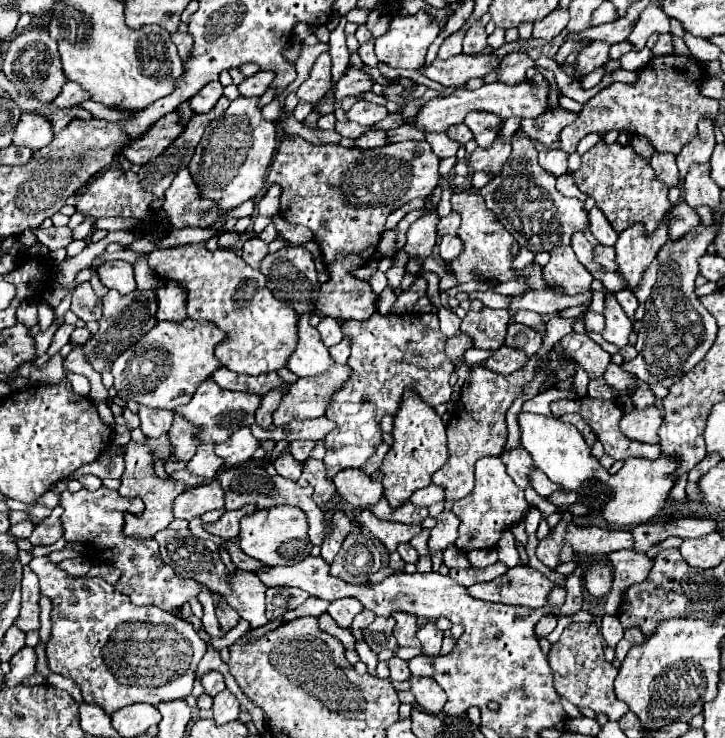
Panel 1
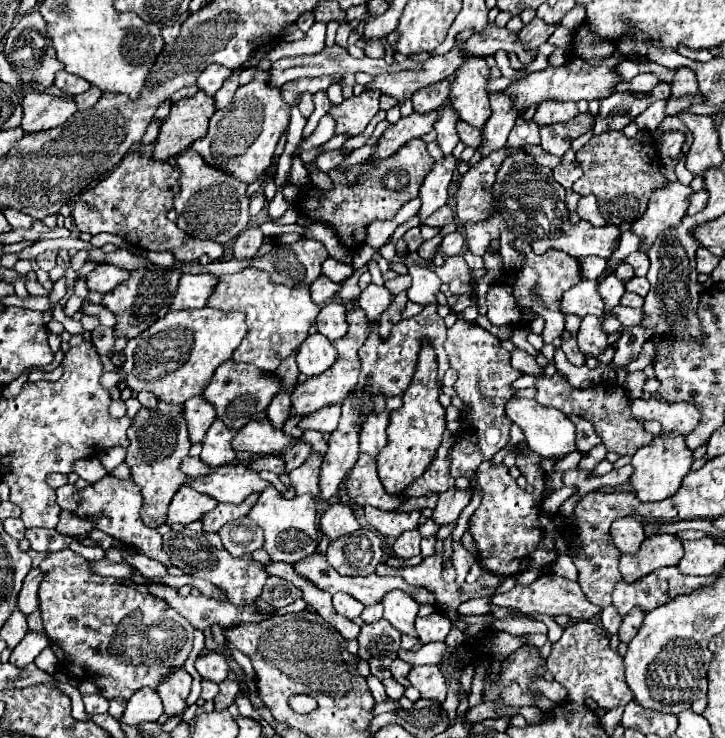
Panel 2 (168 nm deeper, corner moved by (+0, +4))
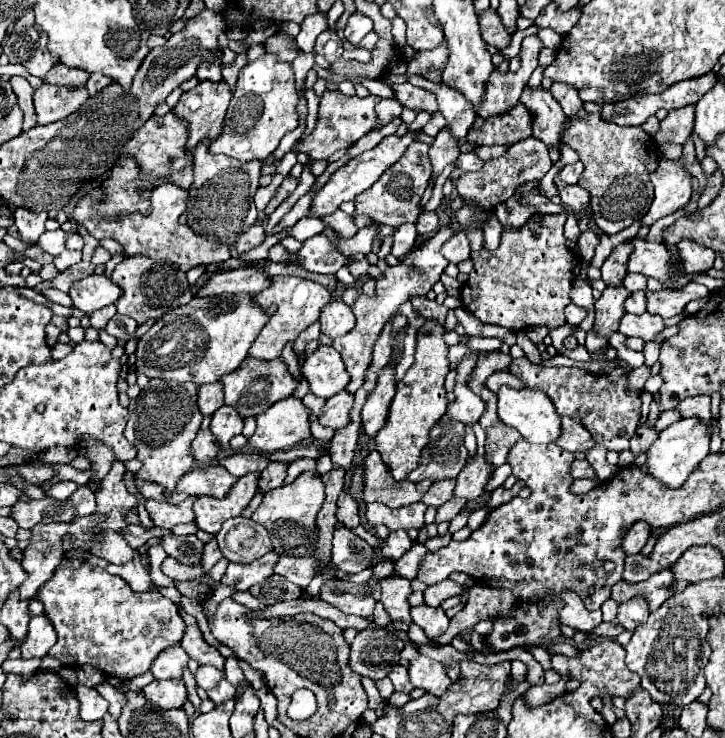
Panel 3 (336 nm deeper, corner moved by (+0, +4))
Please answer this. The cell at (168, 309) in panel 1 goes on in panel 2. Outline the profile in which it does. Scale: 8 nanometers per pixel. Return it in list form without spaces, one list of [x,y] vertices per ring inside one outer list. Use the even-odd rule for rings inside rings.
[[[182,274],[178,282],[178,290],[174,294],[172,310],[184,310],[184,308],[202,308],[206,304],[208,294],[212,292],[216,284],[216,276],[212,274]]]

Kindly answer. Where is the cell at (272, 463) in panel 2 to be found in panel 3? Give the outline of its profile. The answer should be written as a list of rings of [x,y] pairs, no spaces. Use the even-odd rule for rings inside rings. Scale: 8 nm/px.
[[[238,452],[238,454],[230,454],[230,456],[220,458],[218,464],[224,466],[232,476],[240,478],[246,472],[262,472],[268,466],[268,460],[264,456],[260,456],[260,454]]]

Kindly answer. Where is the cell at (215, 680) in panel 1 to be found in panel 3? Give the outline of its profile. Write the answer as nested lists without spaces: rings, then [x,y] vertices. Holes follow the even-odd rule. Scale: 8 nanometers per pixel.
[[[186,626],[184,638],[180,644],[188,652],[188,656],[194,658],[198,664],[210,664],[216,668],[224,668],[224,658],[220,656],[220,652],[214,646],[210,646],[202,638],[202,632],[198,626]]]

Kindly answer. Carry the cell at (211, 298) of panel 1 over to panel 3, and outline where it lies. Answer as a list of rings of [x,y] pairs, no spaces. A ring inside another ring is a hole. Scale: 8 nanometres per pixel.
[[[294,276],[272,278],[272,286],[262,290],[262,294],[256,296],[256,302],[260,302],[262,306],[276,304],[278,310],[274,312],[274,316],[270,316],[268,324],[262,328],[262,332],[254,340],[254,344],[250,348],[250,356],[262,358],[262,360],[280,358],[284,344],[290,340],[296,340],[302,330],[306,330],[310,324],[314,324],[320,316],[322,306],[326,306],[330,300],[332,300],[332,292],[326,286],[316,284],[312,280],[302,280],[302,278],[294,278]]]

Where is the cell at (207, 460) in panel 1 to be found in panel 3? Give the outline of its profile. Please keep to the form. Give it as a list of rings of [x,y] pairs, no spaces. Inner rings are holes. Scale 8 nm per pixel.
[[[222,406],[214,412],[210,432],[216,436],[218,444],[222,448],[228,448],[228,442],[232,436],[240,434],[244,428],[244,418],[230,406]]]

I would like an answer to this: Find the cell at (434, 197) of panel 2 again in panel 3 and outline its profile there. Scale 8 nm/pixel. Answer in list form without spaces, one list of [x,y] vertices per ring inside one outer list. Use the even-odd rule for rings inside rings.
[[[442,128],[430,146],[430,162],[434,166],[434,176],[444,170],[444,166],[456,162],[460,156],[460,146],[458,140],[450,134],[448,128]]]

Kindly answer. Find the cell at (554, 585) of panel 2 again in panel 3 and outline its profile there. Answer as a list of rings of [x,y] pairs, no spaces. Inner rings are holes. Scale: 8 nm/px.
[[[562,592],[562,598],[566,602],[566,606],[562,608],[562,614],[560,614],[562,624],[566,624],[574,630],[580,630],[580,632],[590,632],[602,622],[602,612],[600,610],[594,610],[594,612],[586,610],[586,606],[582,604],[578,594]]]

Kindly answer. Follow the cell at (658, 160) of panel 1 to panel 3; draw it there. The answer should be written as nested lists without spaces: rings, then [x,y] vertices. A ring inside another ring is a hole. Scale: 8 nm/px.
[[[684,106],[678,110],[670,110],[666,120],[660,124],[660,132],[654,136],[658,144],[662,142],[678,142],[686,144],[694,128],[694,106]]]

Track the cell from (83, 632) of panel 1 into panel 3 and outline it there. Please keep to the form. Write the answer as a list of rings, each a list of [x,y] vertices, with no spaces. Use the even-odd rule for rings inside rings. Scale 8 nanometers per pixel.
[[[88,562],[78,570],[58,570],[38,590],[38,600],[44,602],[44,614],[58,632],[58,642],[48,654],[74,670],[82,664],[92,664],[106,676],[140,676],[150,670],[162,648],[180,644],[186,628],[176,604],[158,590],[134,592],[120,576],[108,574],[104,568]]]

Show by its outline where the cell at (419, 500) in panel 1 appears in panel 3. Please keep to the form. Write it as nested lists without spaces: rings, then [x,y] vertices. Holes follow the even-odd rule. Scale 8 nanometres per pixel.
[[[444,414],[440,422],[430,430],[430,442],[422,450],[418,468],[408,474],[408,480],[438,482],[456,478],[468,458],[468,450],[464,446],[464,428],[466,424],[456,422]]]

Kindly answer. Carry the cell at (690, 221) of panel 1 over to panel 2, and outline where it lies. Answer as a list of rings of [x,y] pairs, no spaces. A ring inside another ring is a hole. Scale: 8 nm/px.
[[[700,190],[700,192],[694,192],[690,196],[690,206],[688,206],[688,214],[696,214],[700,212],[702,208],[706,206],[706,190]]]

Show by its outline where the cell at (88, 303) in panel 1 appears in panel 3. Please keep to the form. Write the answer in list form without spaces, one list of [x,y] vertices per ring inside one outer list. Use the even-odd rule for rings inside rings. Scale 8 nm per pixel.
[[[116,314],[116,316],[108,322],[108,326],[106,326],[108,334],[112,334],[112,336],[116,336],[118,340],[124,340],[124,342],[136,338],[136,336],[134,336],[136,328],[138,328],[138,322],[132,320],[132,318],[126,318],[126,316],[122,316],[122,314]]]

